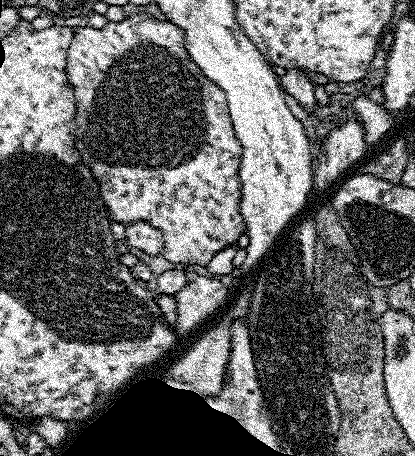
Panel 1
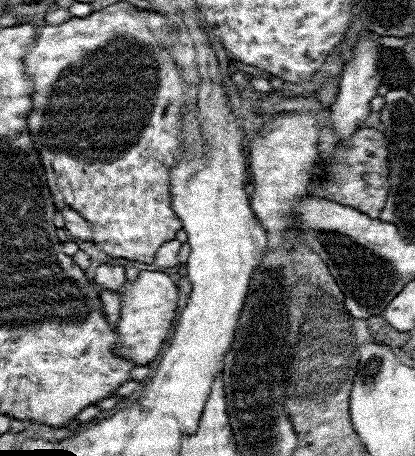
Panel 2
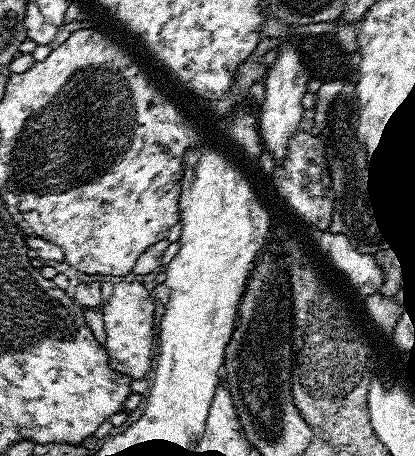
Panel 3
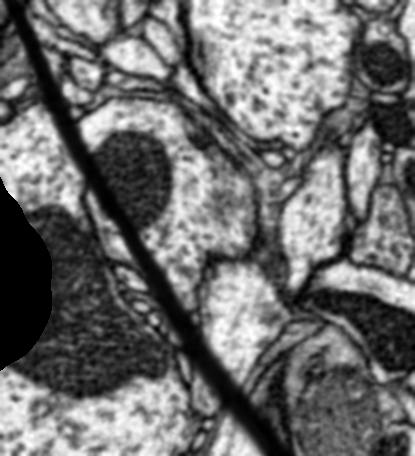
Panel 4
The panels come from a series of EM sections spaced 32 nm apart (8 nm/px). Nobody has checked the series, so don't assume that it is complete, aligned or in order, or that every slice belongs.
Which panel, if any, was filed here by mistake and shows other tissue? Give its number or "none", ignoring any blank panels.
none

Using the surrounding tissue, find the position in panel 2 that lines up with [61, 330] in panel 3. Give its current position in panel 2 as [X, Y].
[69, 311]

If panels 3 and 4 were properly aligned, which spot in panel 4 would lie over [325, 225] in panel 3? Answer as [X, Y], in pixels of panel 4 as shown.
[403, 271]

